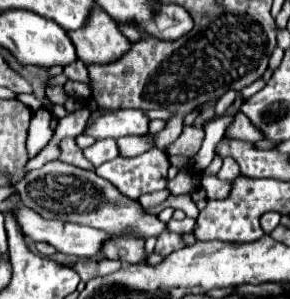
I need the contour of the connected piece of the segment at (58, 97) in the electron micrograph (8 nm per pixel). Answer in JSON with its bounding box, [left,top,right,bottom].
[45,81,67,105]

